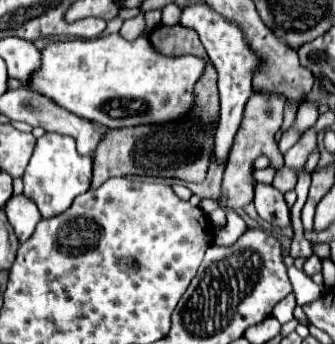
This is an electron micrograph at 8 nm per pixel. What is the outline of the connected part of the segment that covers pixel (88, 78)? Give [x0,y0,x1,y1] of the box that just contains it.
[29,34,205,128]

